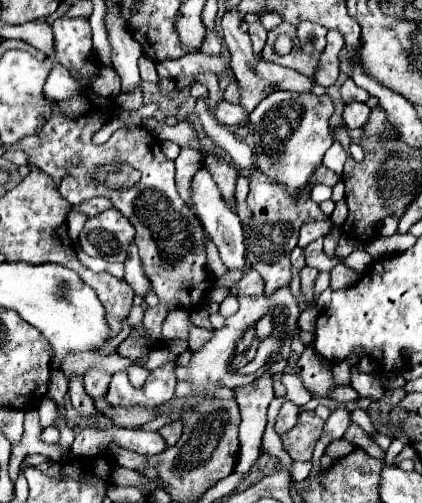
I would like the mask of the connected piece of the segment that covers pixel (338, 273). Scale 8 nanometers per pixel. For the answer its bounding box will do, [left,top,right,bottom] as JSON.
[331,264,361,290]

